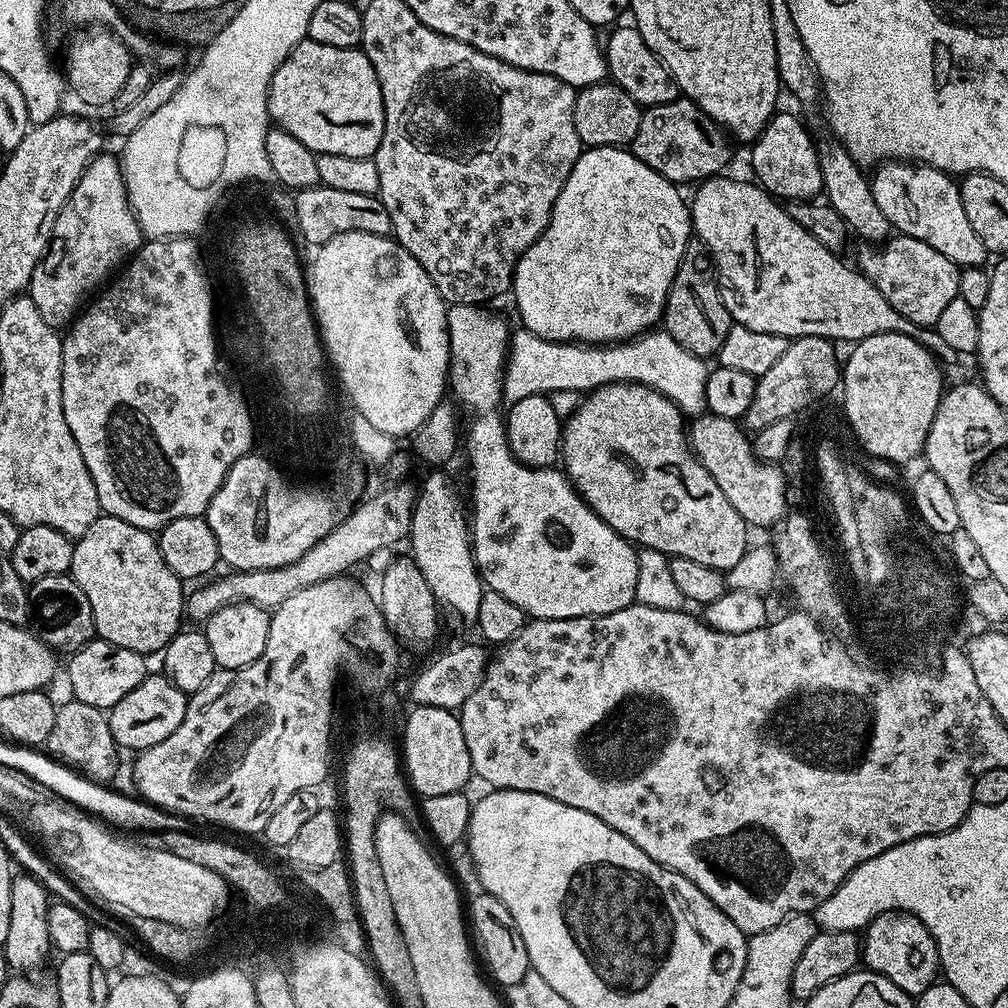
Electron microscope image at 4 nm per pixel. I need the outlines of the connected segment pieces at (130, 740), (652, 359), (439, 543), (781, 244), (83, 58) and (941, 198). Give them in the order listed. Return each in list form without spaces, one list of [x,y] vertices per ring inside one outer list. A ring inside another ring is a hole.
[[[149,674],[137,688],[126,694],[126,698],[122,698],[122,702],[115,704],[107,713],[110,730],[117,745],[121,749],[136,748],[135,750],[158,746],[158,742],[170,738],[170,734],[174,734],[174,730],[182,726],[188,702],[189,697],[182,690],[178,690],[178,686],[174,686],[174,682],[170,682],[167,676]]]
[[[520,326],[511,333],[508,358],[504,365],[503,399],[509,405],[527,396],[539,396],[558,390],[574,390],[587,394],[607,384],[641,384],[658,390],[679,406],[685,417],[705,415],[706,382],[709,365],[701,357],[690,354],[663,330],[649,330],[635,340],[619,344],[593,346],[575,342],[557,342],[535,336]]]
[[[444,470],[429,472],[432,473],[425,478],[424,485],[419,485],[416,493],[410,556],[416,561],[418,570],[422,570],[422,578],[426,578],[426,586],[430,586],[437,605],[441,609],[449,608],[460,620],[474,622],[478,618],[478,602],[482,602],[486,585],[472,555],[470,520],[465,509],[464,512],[460,509],[460,496],[451,478]]]
[[[728,175],[709,176],[708,179],[701,180],[695,185],[696,193],[693,194],[692,200],[690,196],[690,215],[692,217],[692,230],[695,239],[703,245],[708,255],[712,257],[720,285],[720,297],[735,323],[746,326],[750,330],[762,330],[766,334],[782,334],[789,338],[821,336],[833,342],[841,342],[840,340],[855,342],[870,338],[874,334],[886,334],[887,332],[897,332],[898,334],[915,337],[921,335],[921,325],[910,322],[910,318],[902,318],[902,314],[898,314],[898,310],[894,310],[894,306],[890,306],[890,302],[886,302],[886,298],[882,298],[882,294],[863,272],[855,267],[852,267],[853,269],[847,268],[840,261],[841,257],[837,253],[832,252],[826,246],[822,246],[822,242],[818,242],[818,238],[814,238],[814,234],[802,230],[802,226],[798,226],[798,222],[794,222],[794,218],[788,212],[787,207],[777,197],[770,195],[767,190],[761,188],[759,184],[751,179],[748,179],[749,181],[735,180],[734,177]]]
[[[88,26],[77,31],[76,38],[68,48],[68,72],[66,84],[76,91],[76,96],[84,104],[111,105],[112,100],[126,86],[134,57],[128,47],[117,38],[115,32],[103,26]]]
[[[884,162],[876,170],[870,176],[874,202],[899,235],[926,242],[960,268],[979,268],[989,259],[986,246],[966,218],[960,185],[949,173],[919,162]]]

